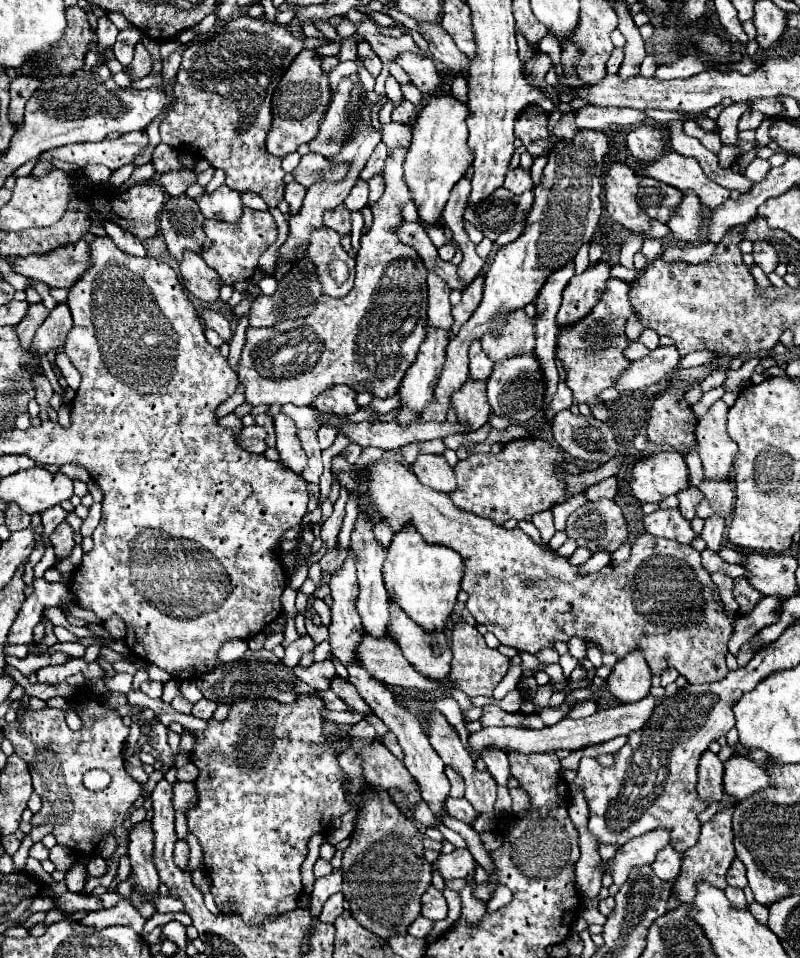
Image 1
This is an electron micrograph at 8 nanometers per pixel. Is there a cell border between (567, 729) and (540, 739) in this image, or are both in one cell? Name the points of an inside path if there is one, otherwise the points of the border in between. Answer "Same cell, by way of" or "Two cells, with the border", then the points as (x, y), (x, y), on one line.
Same cell, by way of (553, 734)

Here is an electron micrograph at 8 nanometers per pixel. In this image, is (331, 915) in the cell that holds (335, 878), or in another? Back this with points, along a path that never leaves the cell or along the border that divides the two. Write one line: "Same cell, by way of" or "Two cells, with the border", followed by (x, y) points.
Two cells, with the border (319, 921), (320, 914), (322, 913), (322, 908), (324, 907), (324, 904), (328, 901), (328, 898), (342, 891)

